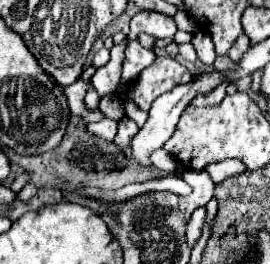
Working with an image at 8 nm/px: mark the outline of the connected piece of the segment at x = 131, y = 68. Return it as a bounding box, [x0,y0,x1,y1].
[122,38,156,82]

